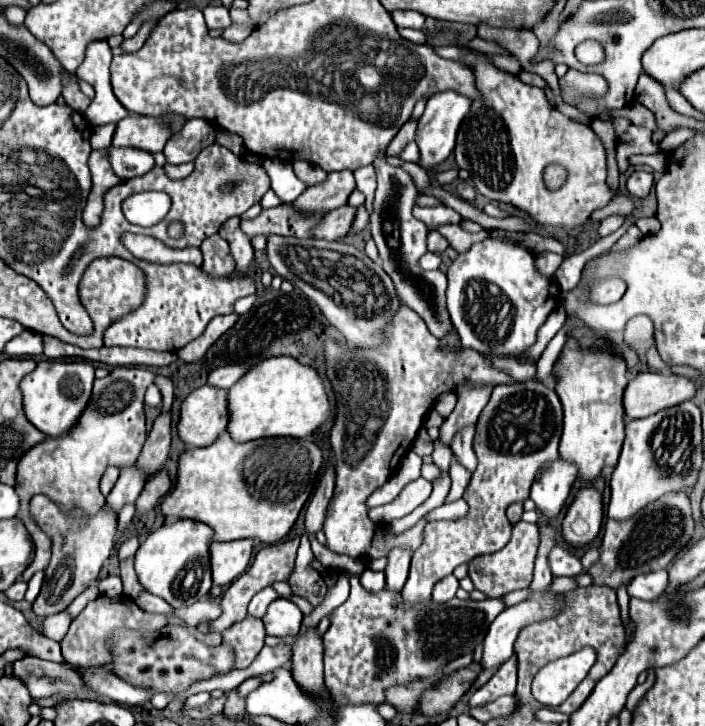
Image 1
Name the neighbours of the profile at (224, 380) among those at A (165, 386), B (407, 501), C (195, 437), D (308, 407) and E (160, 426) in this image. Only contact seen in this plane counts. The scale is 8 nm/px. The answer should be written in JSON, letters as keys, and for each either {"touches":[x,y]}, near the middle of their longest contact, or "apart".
{"A":"apart","B":"apart","C":{"touches":[216,387]},"D":{"touches":[238,378]},"E":"apart"}

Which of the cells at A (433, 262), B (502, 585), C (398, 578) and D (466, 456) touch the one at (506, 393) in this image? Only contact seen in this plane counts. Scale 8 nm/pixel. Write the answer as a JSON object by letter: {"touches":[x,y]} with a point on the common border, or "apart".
{"A":"apart","B":{"touches":[495,551]},"C":{"touches":[408,571]},"D":{"touches":[473,449]}}

